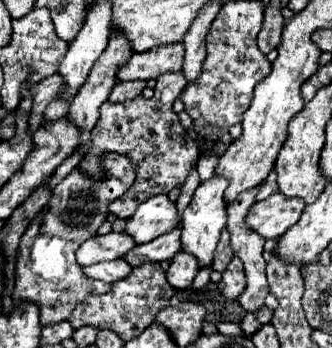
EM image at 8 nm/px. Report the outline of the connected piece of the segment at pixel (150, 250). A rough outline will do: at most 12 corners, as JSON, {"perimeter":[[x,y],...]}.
{"perimeter":[[175,228],[123,256],[127,264],[171,260],[179,250]]}

